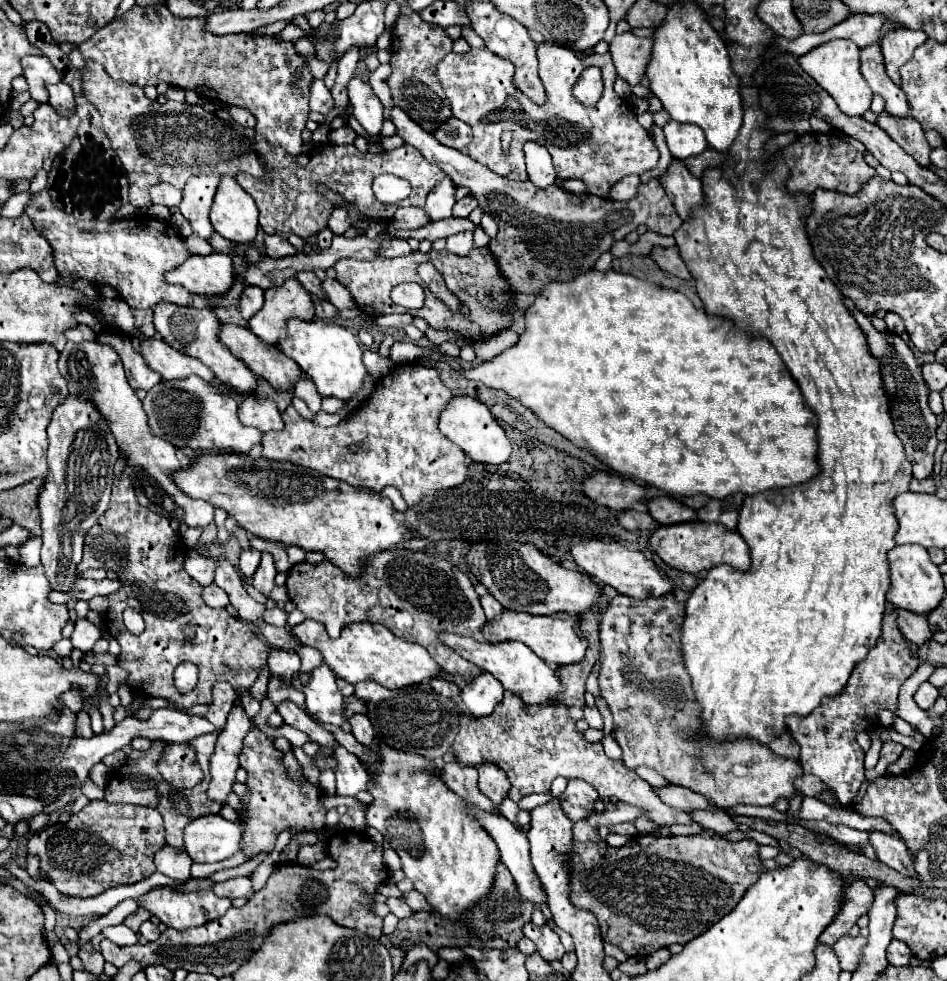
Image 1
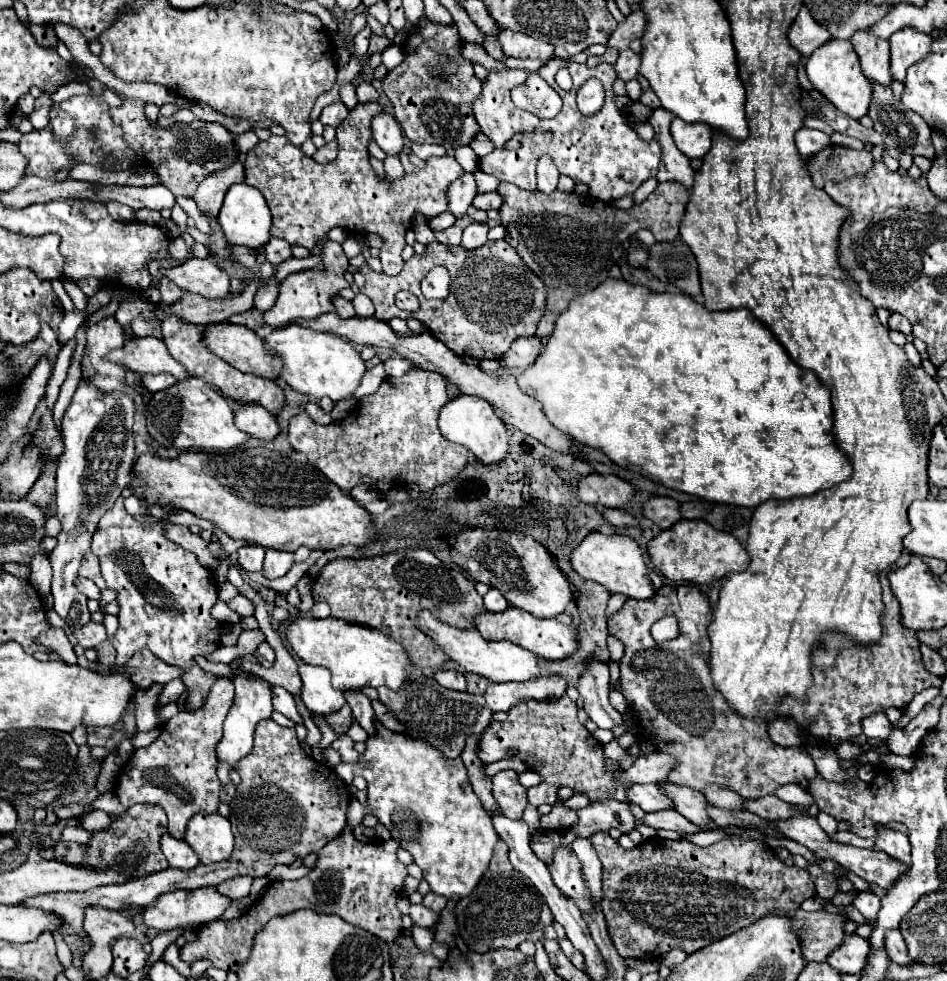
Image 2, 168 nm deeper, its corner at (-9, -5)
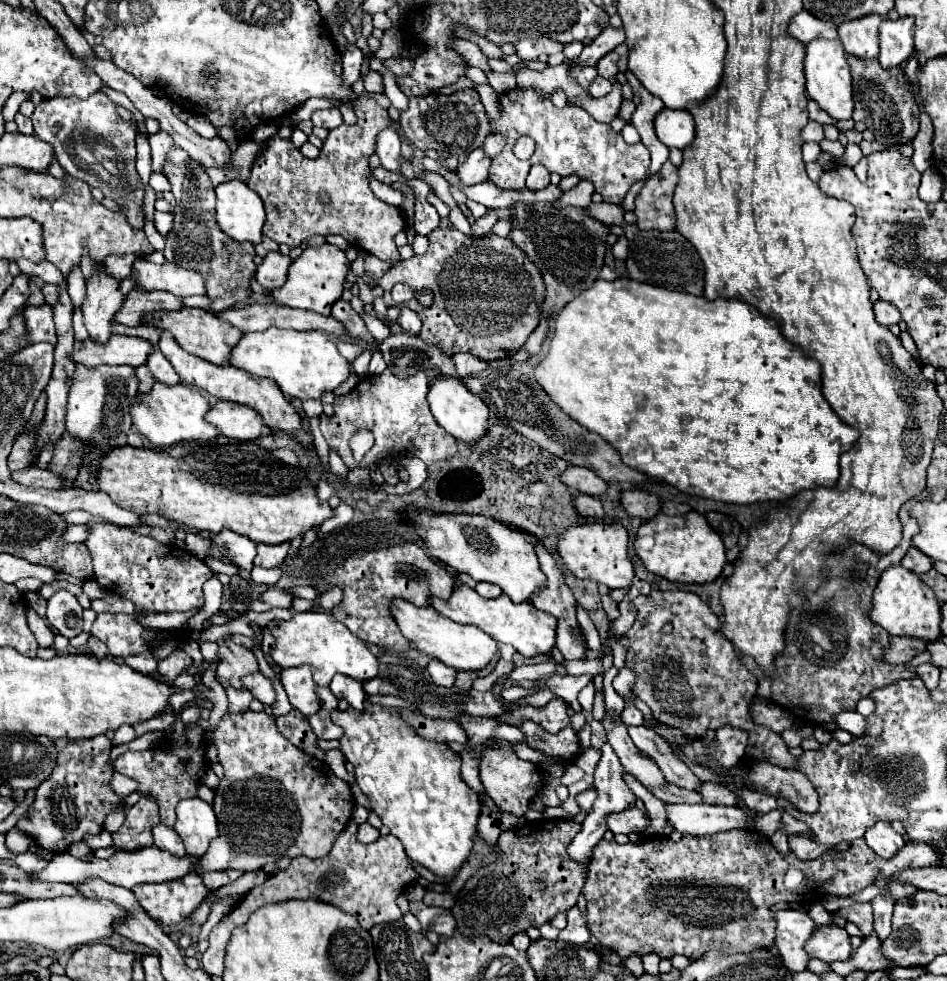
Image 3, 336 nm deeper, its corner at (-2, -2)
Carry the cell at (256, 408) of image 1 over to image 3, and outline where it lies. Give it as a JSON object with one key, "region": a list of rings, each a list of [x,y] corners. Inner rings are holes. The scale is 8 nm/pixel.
{"region":[[[217,402],[209,410],[209,422],[213,422],[223,436],[235,440],[255,440],[265,428],[261,414],[237,402]]]}

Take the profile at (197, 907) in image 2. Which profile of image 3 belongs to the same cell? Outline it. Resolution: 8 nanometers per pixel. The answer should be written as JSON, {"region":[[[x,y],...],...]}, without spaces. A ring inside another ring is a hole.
{"region":[[[187,874],[171,882],[135,886],[133,892],[153,920],[169,926],[185,920],[203,902],[209,888],[199,874]]]}

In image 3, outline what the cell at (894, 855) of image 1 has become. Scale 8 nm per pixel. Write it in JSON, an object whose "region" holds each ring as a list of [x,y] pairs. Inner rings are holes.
{"region":[[[877,822],[875,826],[867,828],[865,842],[867,842],[867,846],[871,846],[875,850],[875,854],[879,854],[881,858],[887,858],[887,860],[893,858],[905,846],[903,836],[897,834],[889,822]]]}

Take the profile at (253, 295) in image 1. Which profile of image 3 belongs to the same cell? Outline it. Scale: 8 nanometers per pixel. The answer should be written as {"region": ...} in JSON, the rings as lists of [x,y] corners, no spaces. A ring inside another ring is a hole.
{"region":[[[269,252],[261,266],[257,266],[257,272],[255,272],[255,278],[257,282],[267,288],[267,290],[275,290],[279,286],[285,284],[287,280],[287,268],[291,264],[291,258],[281,254],[281,252]]]}

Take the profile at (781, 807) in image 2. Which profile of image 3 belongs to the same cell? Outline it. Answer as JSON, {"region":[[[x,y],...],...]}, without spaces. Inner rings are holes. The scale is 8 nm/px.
{"region":[[[705,782],[701,788],[701,796],[707,804],[723,804],[723,806],[737,806],[739,798],[737,794],[733,794],[729,788],[725,788],[723,784],[715,784],[715,782]]]}

